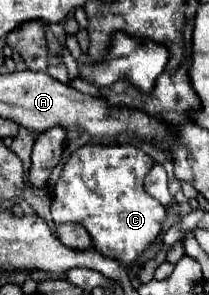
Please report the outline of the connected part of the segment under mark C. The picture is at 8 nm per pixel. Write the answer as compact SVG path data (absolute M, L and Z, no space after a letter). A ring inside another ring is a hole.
M84 145L66 161L52 193L52 219L56 225L78 223L90 233L96 251L132 263L158 237L166 209L144 191L144 177L154 159L138 145Z

